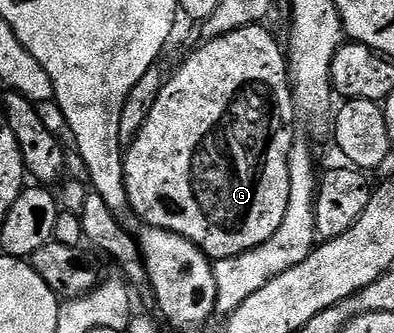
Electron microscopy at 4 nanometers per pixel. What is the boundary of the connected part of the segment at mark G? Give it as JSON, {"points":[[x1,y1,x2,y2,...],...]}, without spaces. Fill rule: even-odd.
{"points":[[260,24,258,26,246,26,245,28,237,28,237,32,229,32,222,34,220,38,212,38,204,41,203,47,200,50,195,50,179,67,175,70,175,75,168,77,160,88,160,94,157,96,156,103,153,104,152,111,149,112,148,119,145,120,144,126,137,132,136,139,133,140,131,146,126,147,123,155,123,163,125,164,125,188,127,189,127,201,130,209,135,210,135,214,139,218,144,218,148,227,156,230,168,230,174,234,180,234,182,238,187,238,193,245,199,246,203,253,212,260,220,258,232,258,238,254,243,254,246,250,257,248,261,244,265,244,265,240,269,240,269,236,273,236,273,232,277,232,277,228,281,228,281,220,285,220,285,208,289,208,289,152,295,147,297,135,295,135,295,118,297,119,297,111,295,109,295,98,291,95,291,84,287,72,287,56,281,42,278,42,273,35,267,31,266,25]]}

